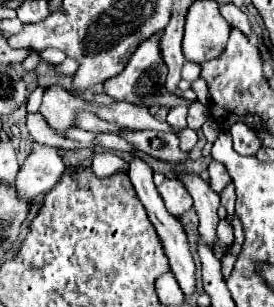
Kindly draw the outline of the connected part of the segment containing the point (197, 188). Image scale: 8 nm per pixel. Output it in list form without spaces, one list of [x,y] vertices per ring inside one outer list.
[[[171,163],[177,179],[185,185],[189,195],[193,197],[193,207],[199,215],[199,235],[209,241],[209,247],[213,247],[215,241],[215,227],[219,223],[217,217],[217,207],[219,207],[219,195],[205,183],[197,173],[185,171],[181,163]]]

